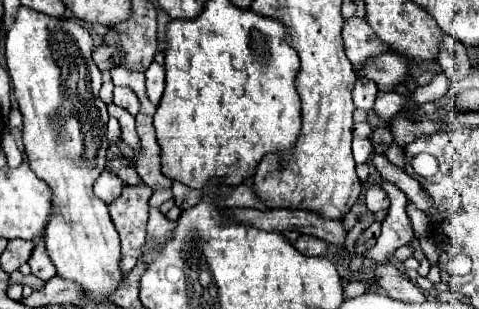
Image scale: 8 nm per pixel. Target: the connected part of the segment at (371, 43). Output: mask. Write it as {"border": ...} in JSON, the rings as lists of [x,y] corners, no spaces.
{"border":[[[358,16],[348,18],[344,22],[342,36],[346,46],[346,56],[354,66],[366,64],[366,60],[388,52],[388,46],[382,40],[378,40],[366,18],[358,18]]]}

